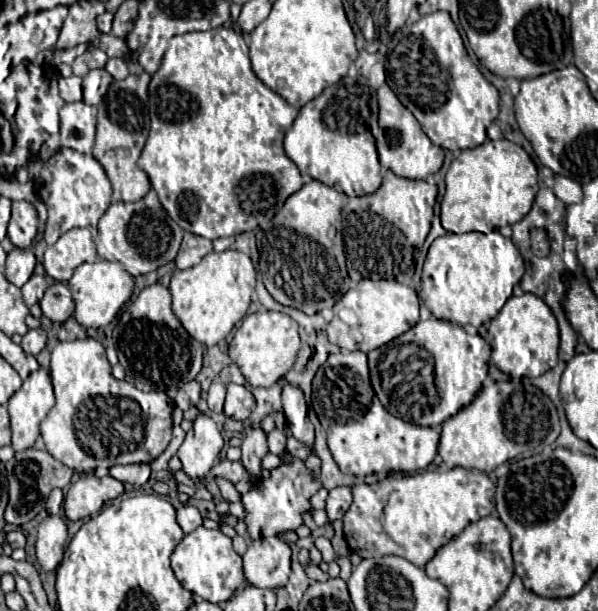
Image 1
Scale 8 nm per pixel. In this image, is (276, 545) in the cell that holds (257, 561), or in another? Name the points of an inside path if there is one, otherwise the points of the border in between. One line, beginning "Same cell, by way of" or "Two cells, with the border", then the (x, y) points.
Same cell, by way of (274, 554)

